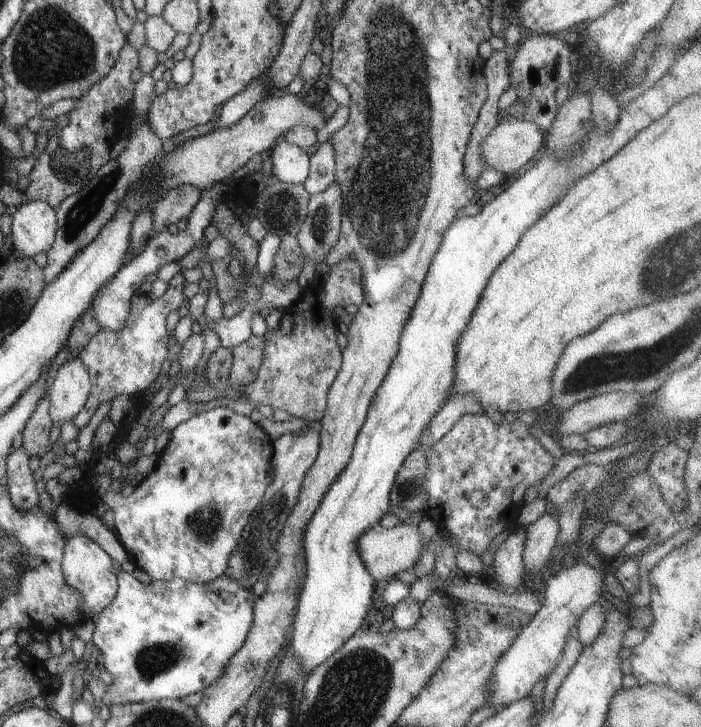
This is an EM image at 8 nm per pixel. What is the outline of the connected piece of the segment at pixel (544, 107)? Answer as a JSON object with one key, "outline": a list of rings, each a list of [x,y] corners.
{"outline":[[[542,33],[531,35],[522,45],[510,51],[509,87],[518,88],[518,101],[522,101],[527,106],[523,118],[536,122],[544,132],[548,132],[559,107],[555,96],[556,90],[564,84],[568,86],[574,74],[572,48],[555,35]]]}

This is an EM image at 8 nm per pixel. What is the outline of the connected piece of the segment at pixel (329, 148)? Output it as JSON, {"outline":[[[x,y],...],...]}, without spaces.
{"outline":[[[323,142],[317,152],[311,156],[309,173],[303,182],[306,190],[311,194],[322,192],[335,180],[335,150],[333,144]]]}

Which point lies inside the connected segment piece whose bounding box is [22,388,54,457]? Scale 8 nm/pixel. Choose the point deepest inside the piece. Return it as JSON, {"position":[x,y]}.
{"position":[36,441]}

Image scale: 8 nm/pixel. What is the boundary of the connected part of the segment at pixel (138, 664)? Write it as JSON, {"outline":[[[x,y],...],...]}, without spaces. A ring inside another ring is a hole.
{"outline":[[[123,570],[117,572],[117,577],[119,589],[116,596],[102,611],[102,616],[96,621],[94,630],[94,640],[106,659],[105,668],[110,671],[113,678],[113,683],[108,685],[108,690],[103,696],[103,704],[110,708],[112,705],[121,705],[127,702],[137,703],[156,699],[183,699],[188,694],[206,689],[207,686],[210,686],[225,673],[228,662],[242,648],[253,623],[253,608],[255,607],[253,588],[245,587],[238,580],[229,577],[226,572],[222,573],[218,578],[212,579],[212,582],[207,583],[193,583],[181,578],[175,578],[169,581],[152,581],[146,585],[138,581],[132,574]]]}

